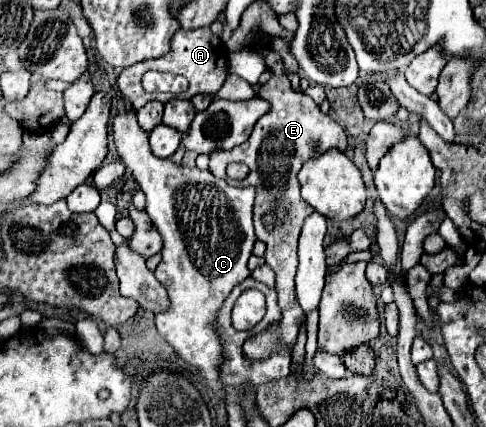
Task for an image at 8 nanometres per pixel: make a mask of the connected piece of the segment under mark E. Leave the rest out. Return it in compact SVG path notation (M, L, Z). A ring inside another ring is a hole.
M260 34L258 42L252 48L258 54L264 54L266 66L272 72L270 80L260 90L256 90L260 98L270 102L270 110L254 124L254 130L244 144L234 146L232 150L214 150L210 154L210 172L216 178L226 180L230 186L250 186L252 184L258 190L256 202L254 202L254 228L256 228L256 238L266 244L266 254L264 254L266 264L276 272L274 288L278 292L278 306L282 312L282 318L276 324L256 334L244 344L244 358L248 358L250 362L260 362L260 360L270 358L272 352L280 348L288 348L292 352L296 344L296 336L298 336L298 326L304 318L304 310L300 308L296 300L296 292L294 292L294 274L296 274L296 264L298 264L296 246L298 246L302 222L306 216L314 212L314 208L302 200L296 174L306 160L326 152L328 148L346 150L346 132L340 124L336 124L326 114L322 114L310 96L296 94L290 88L288 76L298 74L298 66L292 54L288 54L288 42L284 42L278 36ZM230 162L244 162L250 168L250 174L244 180L230 180L226 176L226 166ZM268 210L280 216L280 226L274 232L266 232L260 222L262 214Z

